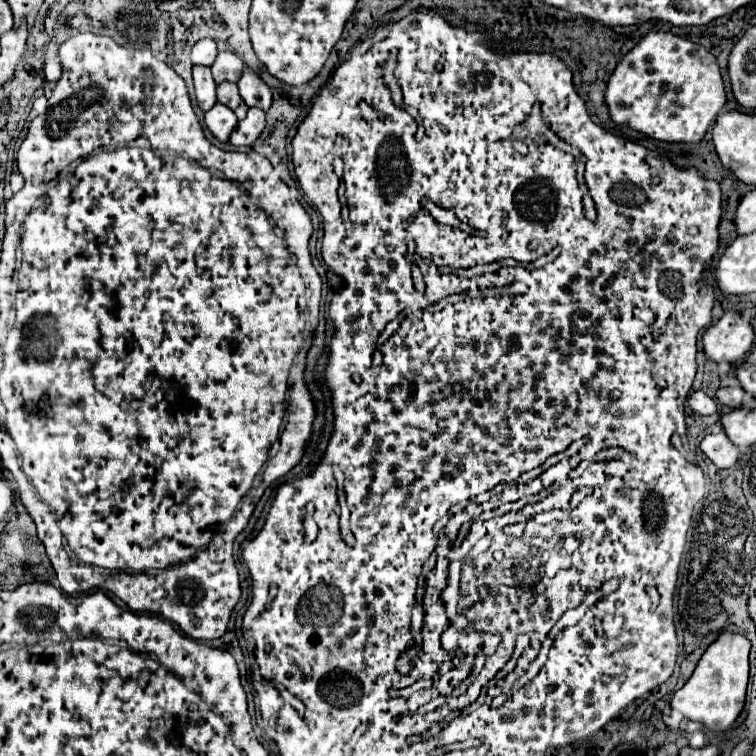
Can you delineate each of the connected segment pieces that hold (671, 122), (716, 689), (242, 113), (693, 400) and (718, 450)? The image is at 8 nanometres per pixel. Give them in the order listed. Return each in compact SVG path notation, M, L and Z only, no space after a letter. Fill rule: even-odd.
M652 31L618 61L608 81L606 103L616 125L626 123L660 141L698 143L724 107L726 91L716 57L706 47L670 31Z
M738 633L720 635L698 661L692 677L678 689L670 701L672 709L680 711L686 719L706 725L714 733L722 733L734 725L744 709L748 687L748 653L750 641Z
M226 81L226 83L220 83L220 85L216 87L216 95L218 95L218 101L224 103L226 107L230 107L230 109L236 113L238 119L244 119L244 117L246 117L248 107L244 105L244 101L242 101L242 97L240 97L240 93L238 93L236 83L228 83L228 81Z
M702 389L694 391L690 397L688 397L688 405L694 413L698 415L714 415L718 411L718 405L712 397L708 397Z
M726 433L720 435L706 435L700 443L700 449L704 451L704 455L718 467L718 469L728 469L732 465L736 465L738 457L740 457L740 449L736 449L736 445L728 439Z

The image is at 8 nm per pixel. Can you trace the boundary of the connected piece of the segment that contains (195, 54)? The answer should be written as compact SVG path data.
M200 39L192 47L192 63L194 65L212 65L216 53L218 53L218 49L216 49L214 39Z

